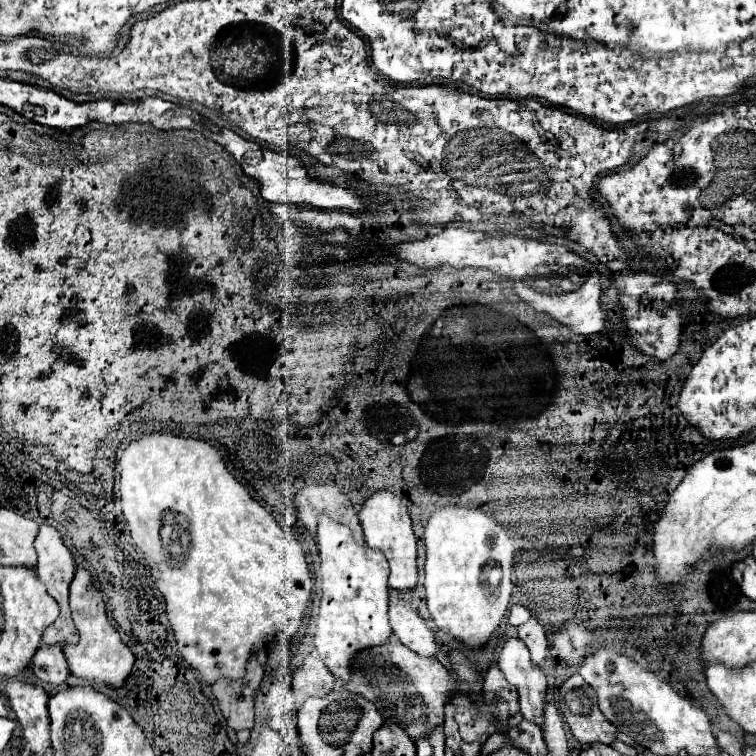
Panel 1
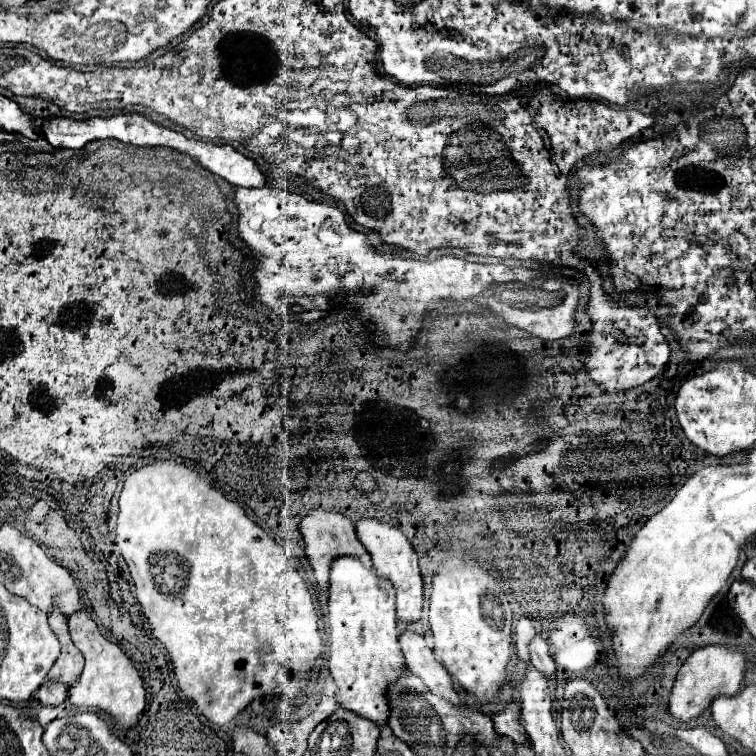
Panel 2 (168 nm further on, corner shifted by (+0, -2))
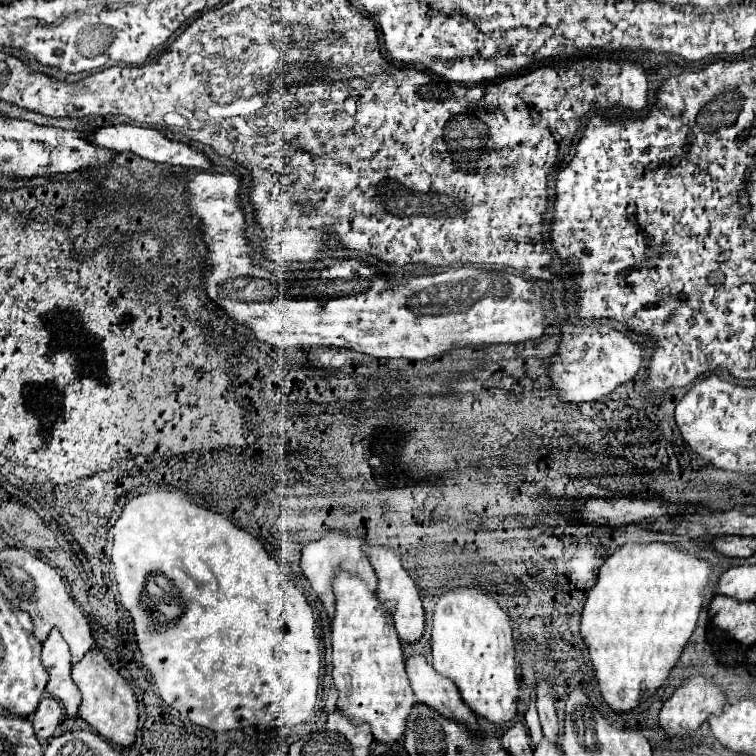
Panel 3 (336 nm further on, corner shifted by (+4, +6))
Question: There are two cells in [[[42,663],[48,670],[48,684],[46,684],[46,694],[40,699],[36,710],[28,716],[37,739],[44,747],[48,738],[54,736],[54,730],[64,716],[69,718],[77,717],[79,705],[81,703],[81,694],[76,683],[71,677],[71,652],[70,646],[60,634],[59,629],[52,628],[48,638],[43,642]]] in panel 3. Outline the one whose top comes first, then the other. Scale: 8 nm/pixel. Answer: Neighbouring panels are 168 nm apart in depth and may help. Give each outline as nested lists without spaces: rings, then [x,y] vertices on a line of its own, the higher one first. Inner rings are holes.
[[[52,628],[43,642],[42,663],[46,666],[49,676],[46,693],[61,702],[64,716],[77,717],[81,694],[71,677],[70,646],[57,628]]]
[[[49,693],[44,694],[36,706],[36,710],[28,716],[37,739],[43,747],[48,742],[48,738],[54,736],[54,730],[63,717],[64,708],[61,702],[51,697]]]

